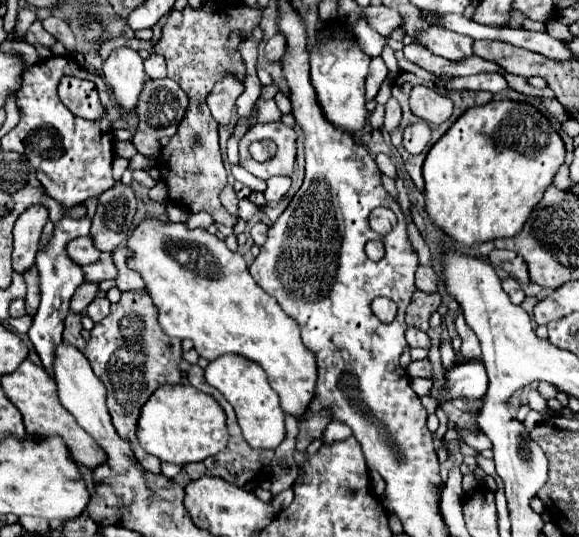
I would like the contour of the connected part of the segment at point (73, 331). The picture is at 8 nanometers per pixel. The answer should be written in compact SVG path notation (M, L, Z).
M69 311L65 319L65 331L63 331L63 341L75 345L77 349L85 349L85 339L81 337L81 313Z

